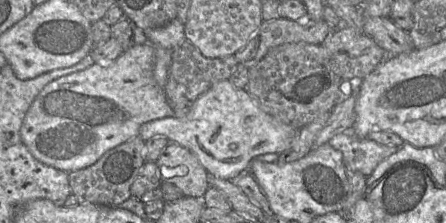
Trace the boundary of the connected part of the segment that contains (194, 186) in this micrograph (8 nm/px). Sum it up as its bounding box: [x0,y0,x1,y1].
[156,143,210,198]

